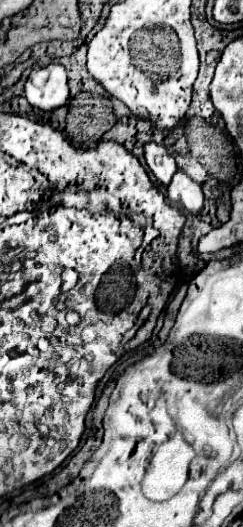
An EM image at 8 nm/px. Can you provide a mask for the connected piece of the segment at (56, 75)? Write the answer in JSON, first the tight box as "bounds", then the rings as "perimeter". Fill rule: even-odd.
{"bounds":[24,64,68,112],"perimeter":[[[48,64],[44,68],[34,68],[24,84],[26,100],[44,112],[56,110],[68,104],[68,78],[62,64]]]}

